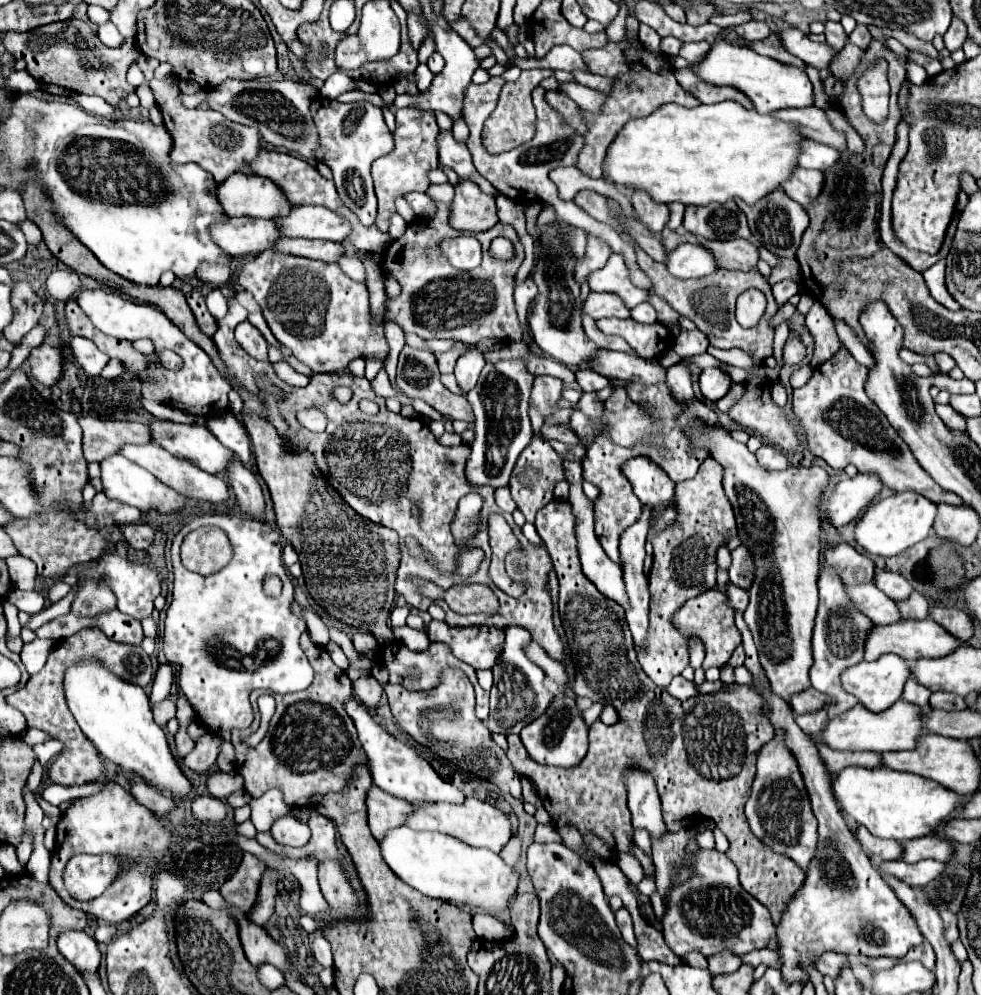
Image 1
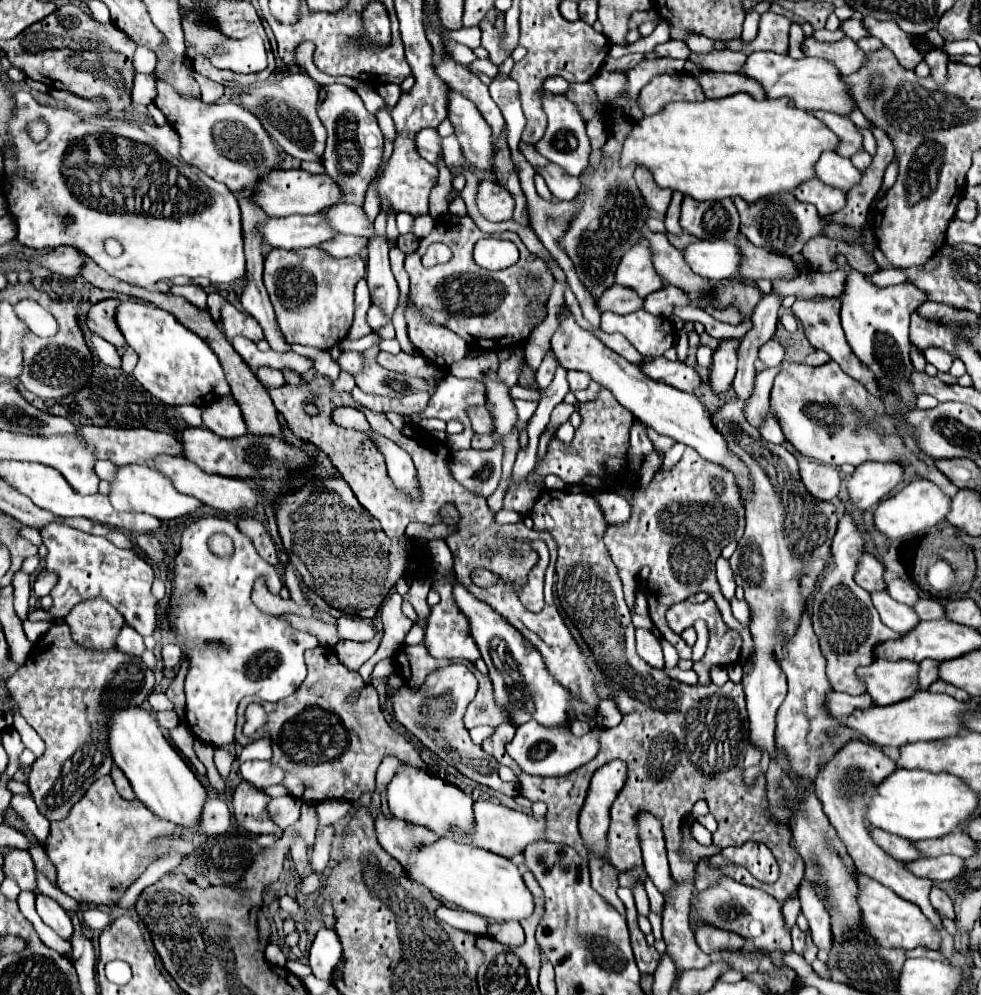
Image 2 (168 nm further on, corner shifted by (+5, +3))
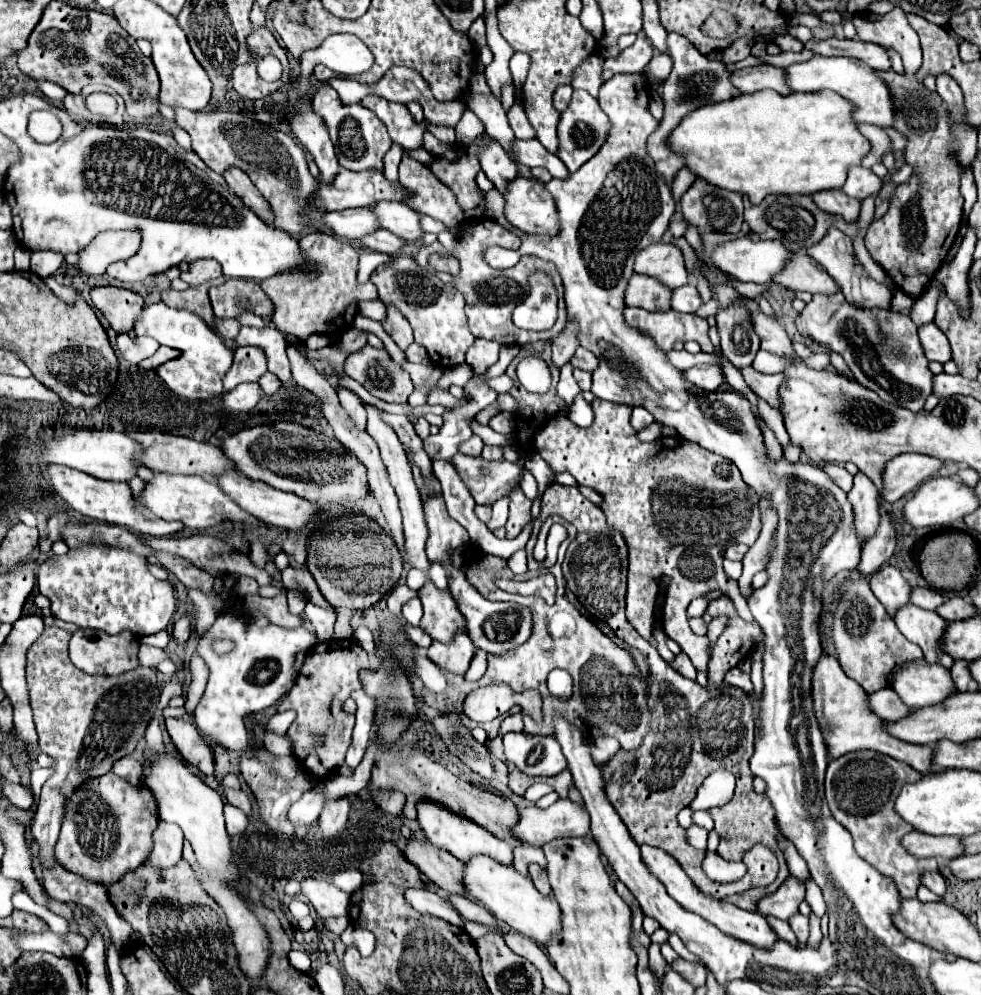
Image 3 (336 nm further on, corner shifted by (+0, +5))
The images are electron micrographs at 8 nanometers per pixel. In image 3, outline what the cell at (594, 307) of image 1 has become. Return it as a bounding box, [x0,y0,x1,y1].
[625,275,671,311]

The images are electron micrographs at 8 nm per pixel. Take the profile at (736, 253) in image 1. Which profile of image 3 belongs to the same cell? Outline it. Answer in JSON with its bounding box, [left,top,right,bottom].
[773,253,839,293]

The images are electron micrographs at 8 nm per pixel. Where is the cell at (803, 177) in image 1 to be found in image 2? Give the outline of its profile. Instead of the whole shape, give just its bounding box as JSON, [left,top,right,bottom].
[794,179,846,217]

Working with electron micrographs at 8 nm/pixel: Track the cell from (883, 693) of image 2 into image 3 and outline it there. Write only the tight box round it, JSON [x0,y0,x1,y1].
[891,659,955,707]

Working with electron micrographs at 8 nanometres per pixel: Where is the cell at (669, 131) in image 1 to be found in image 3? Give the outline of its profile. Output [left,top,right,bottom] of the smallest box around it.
[667,89,869,205]

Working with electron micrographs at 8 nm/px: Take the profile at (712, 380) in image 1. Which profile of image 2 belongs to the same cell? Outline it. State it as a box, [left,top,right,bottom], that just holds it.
[710,339,738,393]

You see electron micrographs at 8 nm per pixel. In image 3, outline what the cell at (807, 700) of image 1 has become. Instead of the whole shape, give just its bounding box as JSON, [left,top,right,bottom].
[867,687,911,721]

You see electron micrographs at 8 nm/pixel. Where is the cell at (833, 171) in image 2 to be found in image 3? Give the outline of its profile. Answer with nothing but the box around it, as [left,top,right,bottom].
[841,165,883,201]

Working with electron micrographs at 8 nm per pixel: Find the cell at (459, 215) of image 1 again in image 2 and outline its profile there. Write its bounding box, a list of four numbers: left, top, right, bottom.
[478,179,514,221]

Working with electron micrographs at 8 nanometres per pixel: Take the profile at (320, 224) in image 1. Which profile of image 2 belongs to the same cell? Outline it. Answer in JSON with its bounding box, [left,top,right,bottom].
[326,203,376,239]

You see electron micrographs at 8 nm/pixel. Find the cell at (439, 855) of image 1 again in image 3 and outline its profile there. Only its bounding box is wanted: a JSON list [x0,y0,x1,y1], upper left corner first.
[461,855,559,945]

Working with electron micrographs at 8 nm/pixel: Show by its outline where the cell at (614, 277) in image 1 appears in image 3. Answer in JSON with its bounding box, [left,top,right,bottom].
[635,243,687,289]

